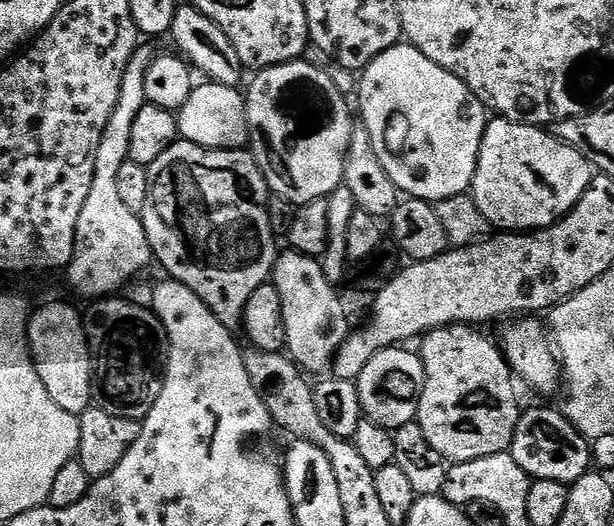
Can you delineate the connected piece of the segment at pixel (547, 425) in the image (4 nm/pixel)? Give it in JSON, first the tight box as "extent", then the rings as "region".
{"extent":[508,406,592,484],"region":[[[538,406],[519,417],[508,453],[531,479],[573,484],[592,470],[592,446],[587,435],[581,434],[561,409],[553,410],[550,406]]]}

